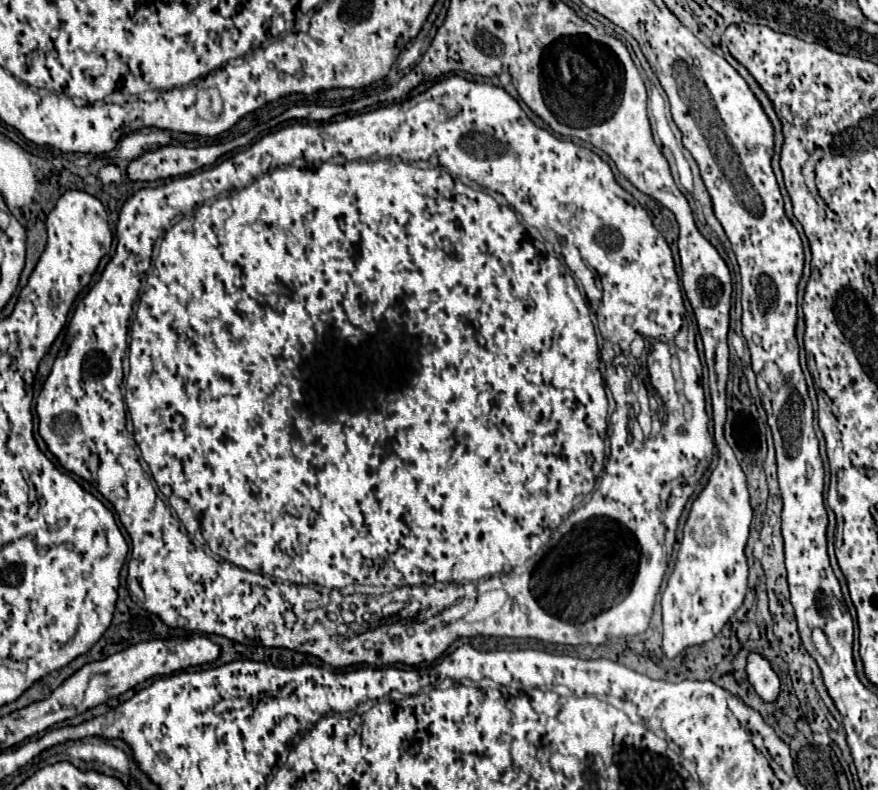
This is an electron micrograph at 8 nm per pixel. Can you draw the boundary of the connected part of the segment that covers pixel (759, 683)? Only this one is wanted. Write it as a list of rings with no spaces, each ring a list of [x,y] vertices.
[[[750,653],[746,671],[748,671],[748,681],[754,685],[758,695],[762,695],[766,701],[776,699],[776,695],[780,693],[780,681],[764,657]]]

